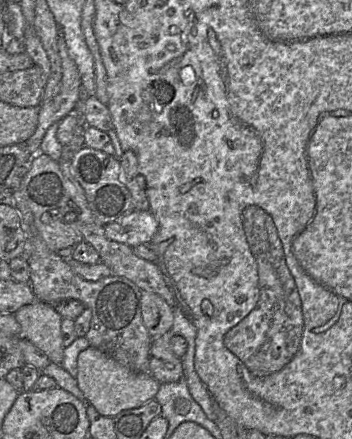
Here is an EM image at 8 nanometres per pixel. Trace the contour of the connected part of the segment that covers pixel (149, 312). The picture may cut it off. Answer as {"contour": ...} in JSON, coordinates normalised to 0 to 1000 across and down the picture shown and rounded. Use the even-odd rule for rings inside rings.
{"contour":[[[401,663],[401,720],[409,743],[432,770],[480,765],[491,743],[491,704],[455,672]]]}

